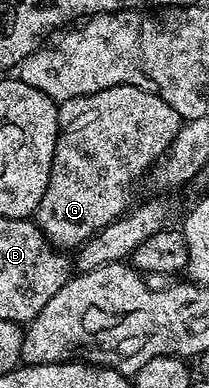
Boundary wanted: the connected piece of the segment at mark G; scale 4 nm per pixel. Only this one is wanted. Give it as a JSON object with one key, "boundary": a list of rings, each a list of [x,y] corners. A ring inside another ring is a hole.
{"boundary":[[[114,86],[101,92],[70,98],[58,103],[59,135],[55,141],[53,164],[49,172],[49,184],[41,204],[35,209],[33,218],[47,241],[56,248],[82,247],[88,238],[108,229],[115,219],[124,213],[127,189],[146,175],[151,167],[163,157],[177,136],[181,119],[161,96],[143,90],[139,86]]]}

